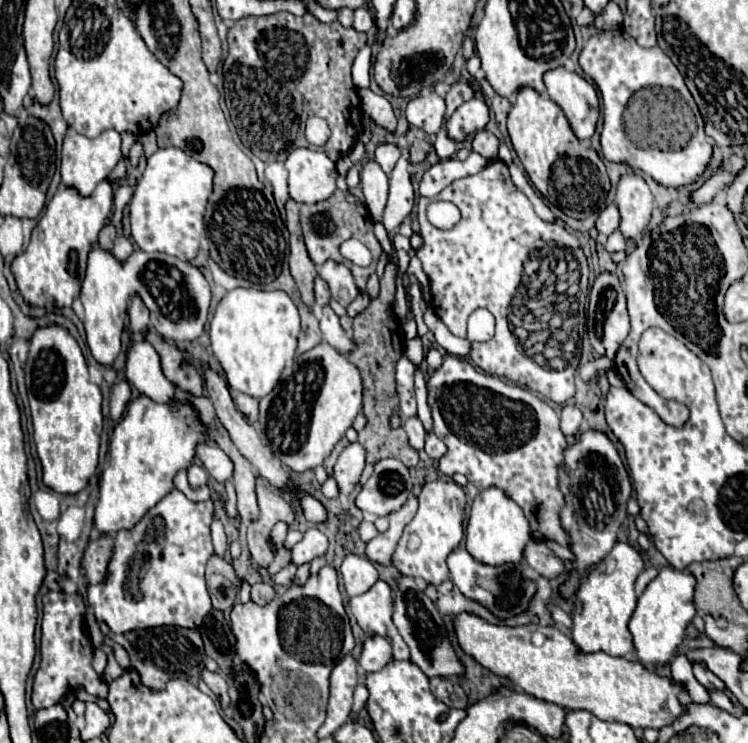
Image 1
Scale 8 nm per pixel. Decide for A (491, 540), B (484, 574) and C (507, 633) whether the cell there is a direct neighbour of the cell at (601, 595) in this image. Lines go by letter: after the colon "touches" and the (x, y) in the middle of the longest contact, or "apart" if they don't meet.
A: apart
B: apart
C: touches (593, 652)

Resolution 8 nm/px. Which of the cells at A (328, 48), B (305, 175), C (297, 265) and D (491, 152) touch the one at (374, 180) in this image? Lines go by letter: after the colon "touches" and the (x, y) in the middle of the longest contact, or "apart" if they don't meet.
A: apart
B: apart
C: apart
D: apart

